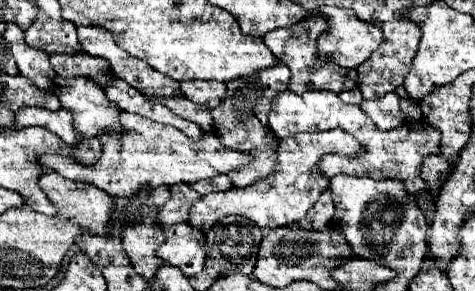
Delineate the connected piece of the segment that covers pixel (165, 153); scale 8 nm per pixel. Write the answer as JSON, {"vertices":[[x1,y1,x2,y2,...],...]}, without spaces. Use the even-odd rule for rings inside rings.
{"vertices":[[122,113,124,133,106,133,98,135,102,139,104,151,96,165,76,163,74,157,60,155,44,155,40,163,62,177,72,181,96,185,104,189,112,197,132,199,144,183,152,189,158,185,176,185,176,183,196,183,200,179,214,179,216,175,228,175,252,161,250,155,226,149,214,133,204,133,202,139,190,139,182,131,170,125,160,125,136,113]]}

